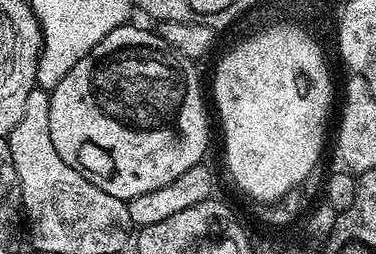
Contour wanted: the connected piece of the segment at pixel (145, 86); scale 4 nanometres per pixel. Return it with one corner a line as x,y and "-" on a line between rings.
126,23
107,34
87,56
79,59
79,63
75,63
75,67
71,67
71,71
67,71
67,75
63,75
59,87
52,89
49,95
51,143
55,143
55,151
59,151
63,163
75,167
75,171
79,171
83,175
83,179
95,183
95,187
99,187
99,191
107,191
107,195
115,195
120,201
126,203
135,195
147,195
147,191
156,191
159,187
167,187
167,183
179,179
179,175
183,175
183,171
191,171
191,167
202,164
206,160
205,152
209,149
209,113
205,110
207,97
206,94
205,97
201,94
201,81
197,78
196,71
193,70
196,69
194,62
173,52
168,43
157,36
156,32
149,30
148,33
147,30
140,29
139,26
133,24

